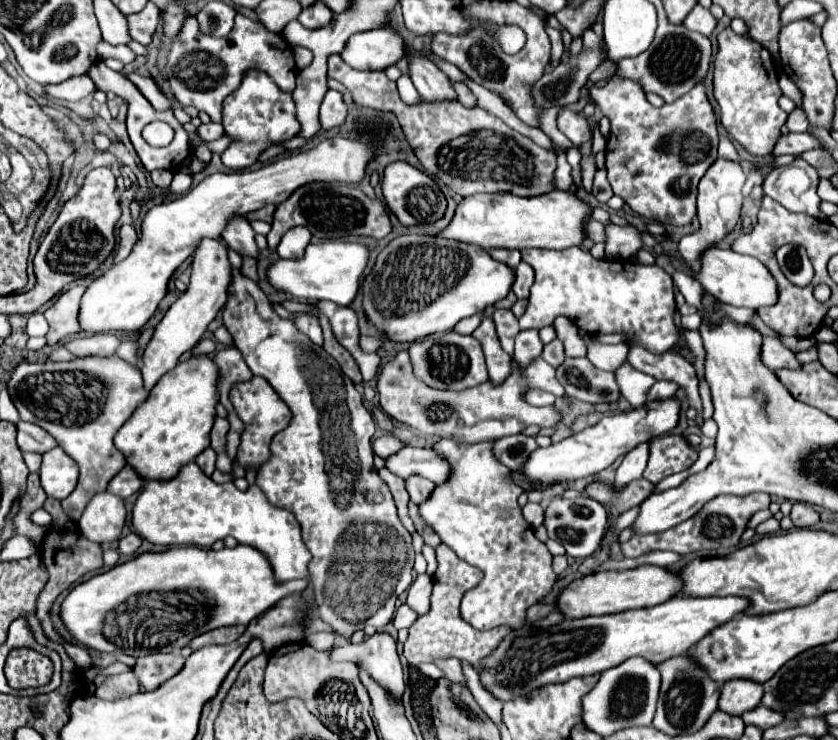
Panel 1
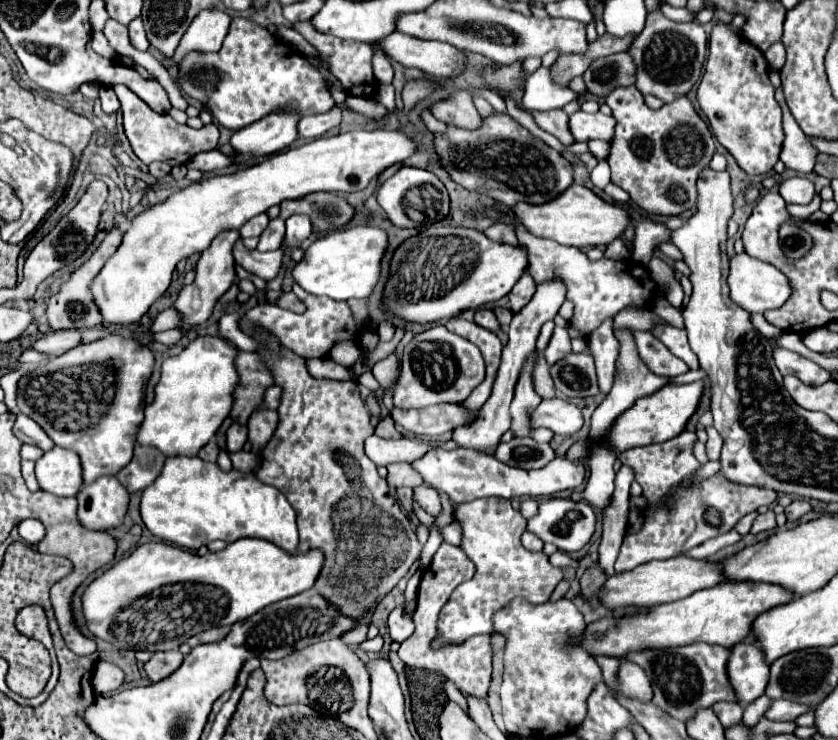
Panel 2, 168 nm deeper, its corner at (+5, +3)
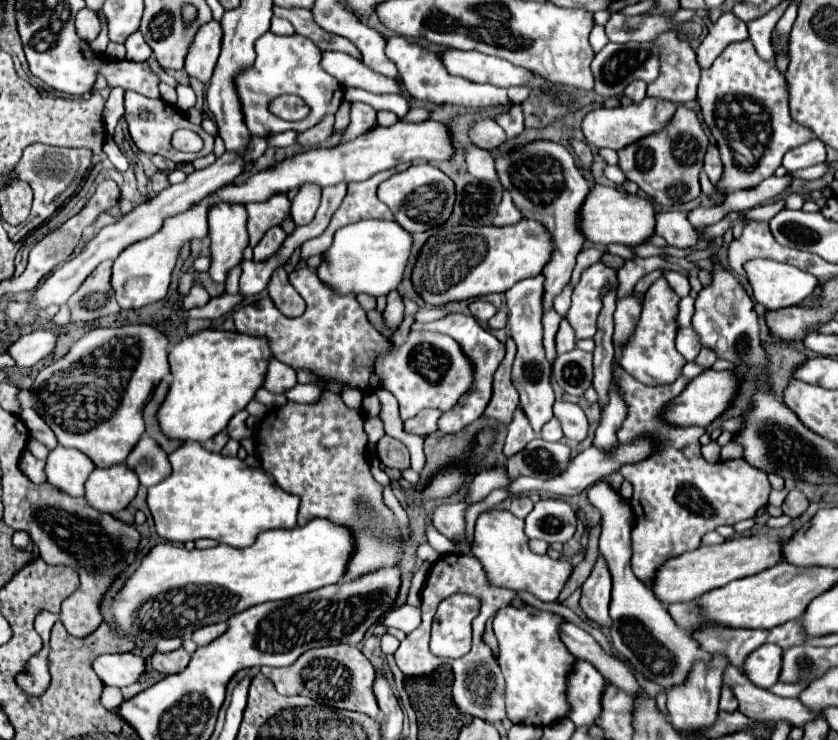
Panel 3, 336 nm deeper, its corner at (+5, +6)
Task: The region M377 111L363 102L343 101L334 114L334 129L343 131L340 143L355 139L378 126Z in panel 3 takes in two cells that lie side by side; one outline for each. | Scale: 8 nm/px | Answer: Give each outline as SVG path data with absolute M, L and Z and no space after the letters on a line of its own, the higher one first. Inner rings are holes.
M343 101L342 105L337 109L334 114L334 129L338 131L345 131L349 127L350 121L350 103Z
M350 102L349 127L342 134L340 143L345 143L348 139L358 138L361 134L378 126L376 114L377 111L369 104Z

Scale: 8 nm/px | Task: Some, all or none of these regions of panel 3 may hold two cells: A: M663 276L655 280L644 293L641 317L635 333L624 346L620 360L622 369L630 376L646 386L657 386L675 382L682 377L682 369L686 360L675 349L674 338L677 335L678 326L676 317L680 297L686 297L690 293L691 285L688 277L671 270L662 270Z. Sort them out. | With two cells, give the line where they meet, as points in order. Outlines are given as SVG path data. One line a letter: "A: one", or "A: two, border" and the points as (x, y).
A: two, border (662, 277), (666, 279), (668, 286), (679, 297)

